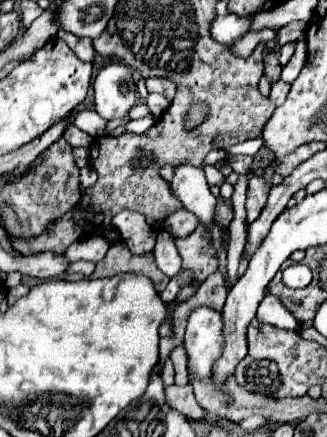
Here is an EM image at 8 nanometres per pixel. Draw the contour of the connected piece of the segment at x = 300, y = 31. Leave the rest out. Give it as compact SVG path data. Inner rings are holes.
M292 21L279 30L278 43L282 46L285 43L293 42L305 35L308 23L304 21Z

